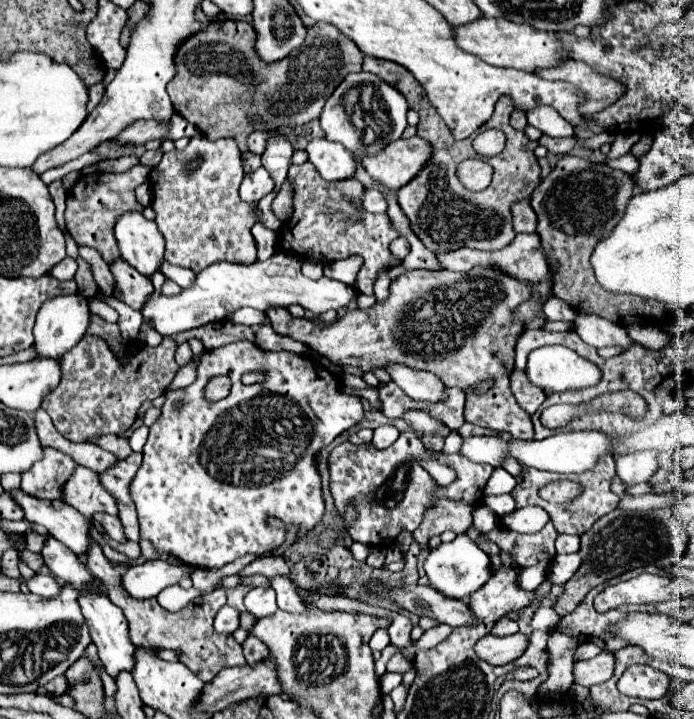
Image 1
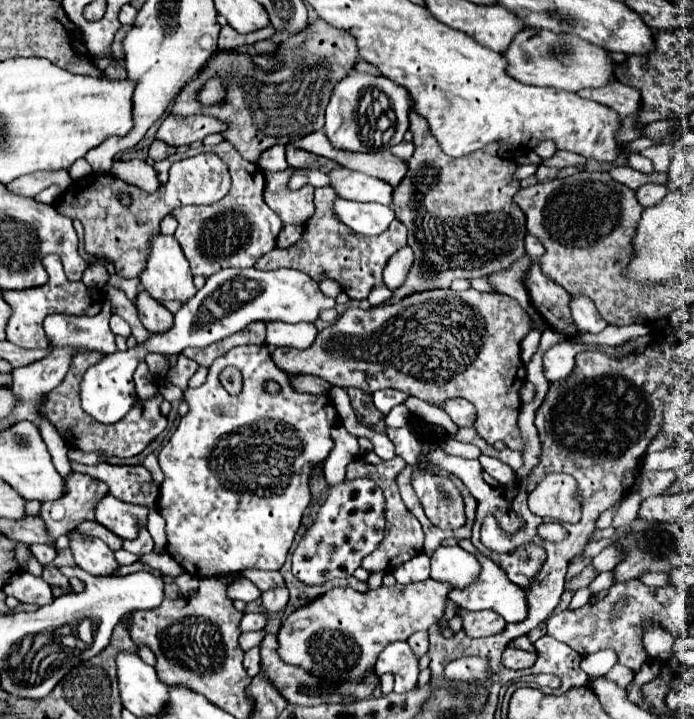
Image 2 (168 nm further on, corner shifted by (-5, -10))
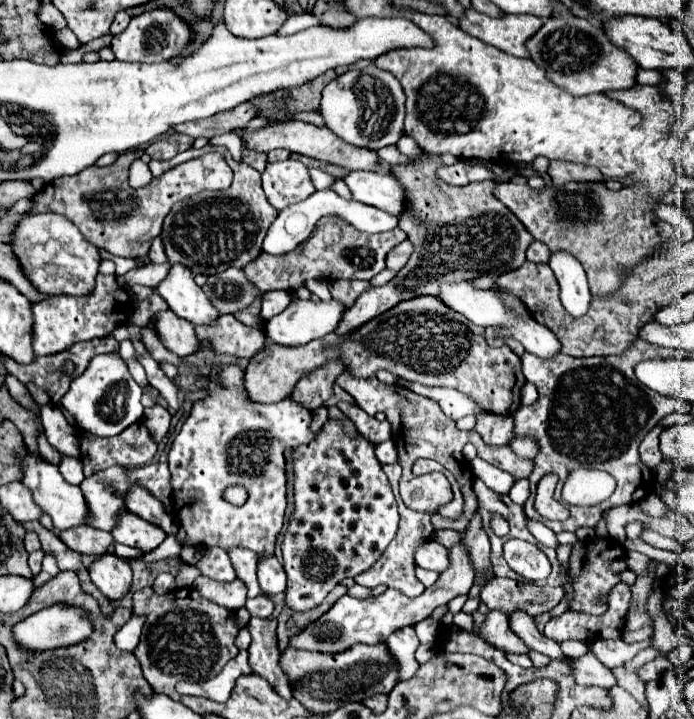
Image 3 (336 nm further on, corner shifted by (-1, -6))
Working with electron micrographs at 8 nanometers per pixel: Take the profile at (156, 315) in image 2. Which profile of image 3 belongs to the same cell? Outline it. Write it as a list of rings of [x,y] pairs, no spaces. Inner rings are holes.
[[[170,309],[156,315],[154,329],[162,345],[180,357],[188,357],[198,349],[202,349],[202,343],[196,337],[194,325],[190,325],[186,319],[180,319]]]

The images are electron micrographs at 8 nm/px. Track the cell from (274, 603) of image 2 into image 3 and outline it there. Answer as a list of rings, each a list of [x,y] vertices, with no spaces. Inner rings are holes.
[[[258,555],[258,583],[262,593],[278,595],[286,589],[286,571],[276,555]]]

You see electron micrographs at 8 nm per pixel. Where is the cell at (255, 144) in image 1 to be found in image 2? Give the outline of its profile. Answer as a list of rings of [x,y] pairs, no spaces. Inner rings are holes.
[[[274,145],[268,151],[264,151],[258,159],[258,167],[262,171],[286,171],[288,163],[284,157],[284,145]]]

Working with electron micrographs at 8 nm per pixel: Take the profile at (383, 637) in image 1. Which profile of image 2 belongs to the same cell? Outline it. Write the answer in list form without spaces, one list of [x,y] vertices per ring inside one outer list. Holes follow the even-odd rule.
[[[398,641],[380,653],[374,671],[378,675],[388,673],[388,671],[394,673],[394,693],[406,693],[416,687],[418,659],[412,655],[406,641]]]

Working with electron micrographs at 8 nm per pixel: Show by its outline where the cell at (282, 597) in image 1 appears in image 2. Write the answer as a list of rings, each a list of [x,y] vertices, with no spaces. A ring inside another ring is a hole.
[[[250,569],[250,571],[242,571],[242,575],[246,579],[250,579],[252,583],[258,585],[260,591],[268,591],[268,589],[276,589],[276,587],[284,587],[284,577],[280,575],[280,571],[258,571],[258,569]]]

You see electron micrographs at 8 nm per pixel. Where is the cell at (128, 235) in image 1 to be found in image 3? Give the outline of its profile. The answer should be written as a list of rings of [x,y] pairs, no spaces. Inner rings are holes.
[[[172,265],[168,277],[156,287],[168,307],[192,325],[214,325],[220,317],[210,297],[194,283],[192,271],[182,265]]]

